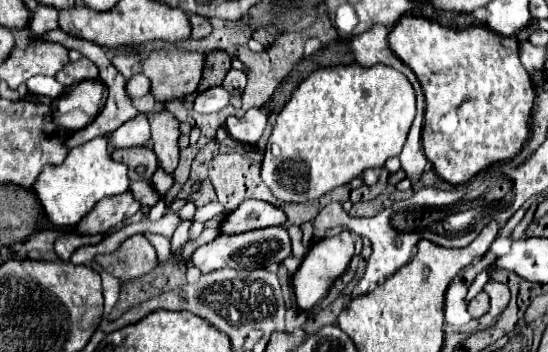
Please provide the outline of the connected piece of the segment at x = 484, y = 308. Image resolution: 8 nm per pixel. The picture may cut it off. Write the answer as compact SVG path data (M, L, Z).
M480 292L470 304L468 304L468 312L472 314L472 318L480 318L482 314L486 314L490 308L490 298L486 292Z

